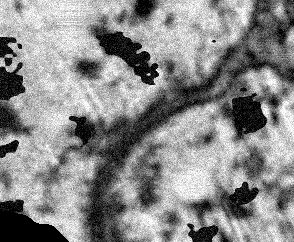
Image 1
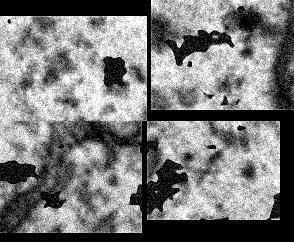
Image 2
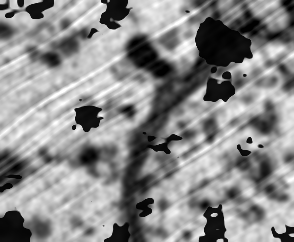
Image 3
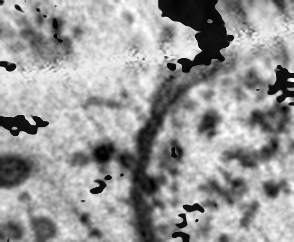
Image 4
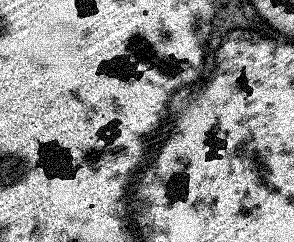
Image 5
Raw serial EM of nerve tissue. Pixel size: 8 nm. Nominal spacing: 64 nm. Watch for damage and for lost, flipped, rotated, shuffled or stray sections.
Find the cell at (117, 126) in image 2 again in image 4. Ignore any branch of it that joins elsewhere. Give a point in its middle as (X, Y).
(260, 11)

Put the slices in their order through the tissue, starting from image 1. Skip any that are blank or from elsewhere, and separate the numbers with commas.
1, 2, 4, 3, 5

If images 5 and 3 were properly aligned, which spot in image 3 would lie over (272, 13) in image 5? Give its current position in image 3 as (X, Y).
(261, 14)

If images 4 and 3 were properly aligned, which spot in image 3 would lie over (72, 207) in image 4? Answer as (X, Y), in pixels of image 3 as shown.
(66, 208)

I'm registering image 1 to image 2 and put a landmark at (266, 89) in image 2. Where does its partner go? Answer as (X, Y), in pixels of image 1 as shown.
(82, 203)

